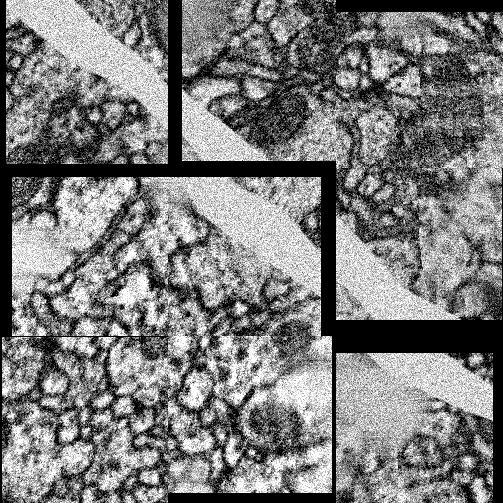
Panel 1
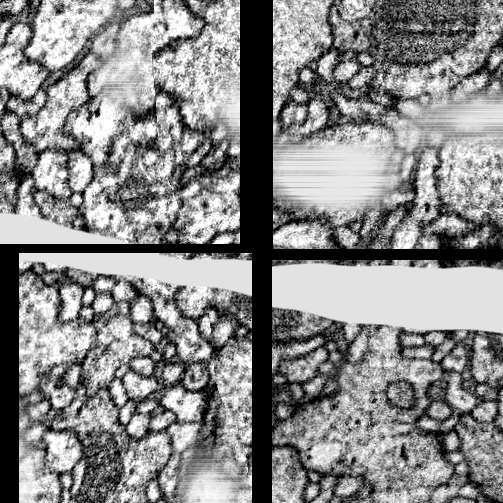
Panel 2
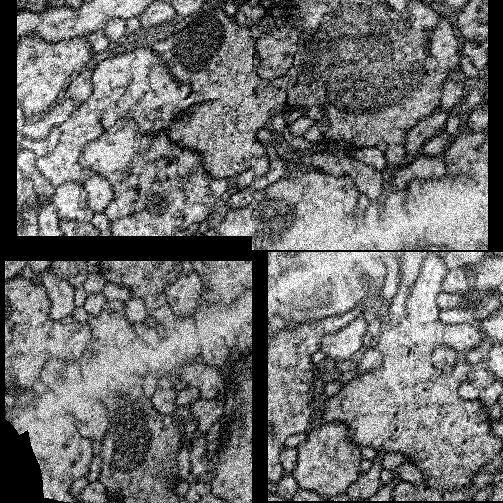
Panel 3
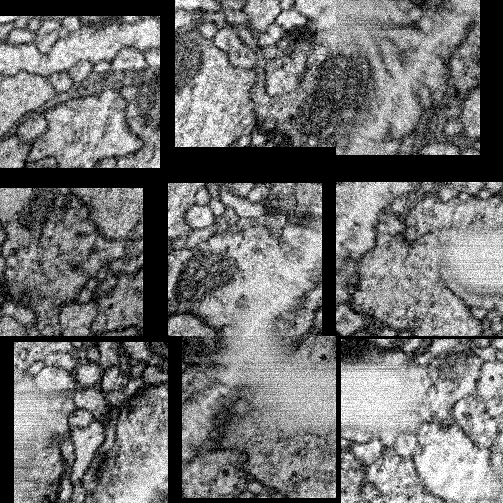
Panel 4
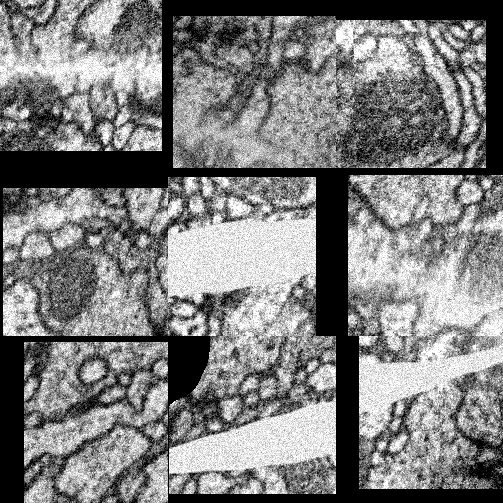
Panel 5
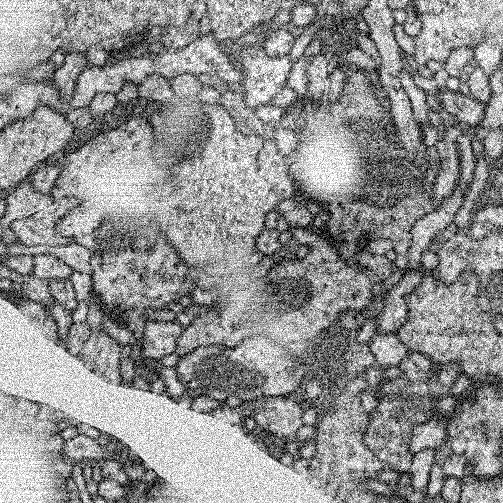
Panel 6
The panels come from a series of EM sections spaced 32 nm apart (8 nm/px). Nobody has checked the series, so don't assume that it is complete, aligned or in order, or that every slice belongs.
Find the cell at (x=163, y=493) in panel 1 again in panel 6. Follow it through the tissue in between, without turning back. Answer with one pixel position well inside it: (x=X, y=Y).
(x=85, y=448)

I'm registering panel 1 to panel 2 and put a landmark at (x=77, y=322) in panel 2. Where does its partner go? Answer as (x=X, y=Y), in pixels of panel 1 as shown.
(x=75, y=442)

